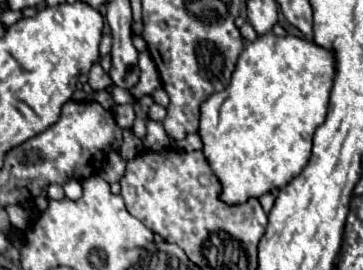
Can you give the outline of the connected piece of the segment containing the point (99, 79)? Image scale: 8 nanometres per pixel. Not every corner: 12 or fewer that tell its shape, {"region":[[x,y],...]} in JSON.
{"region":[[97,60],[89,70],[89,86],[93,90],[109,88],[113,82]]}

